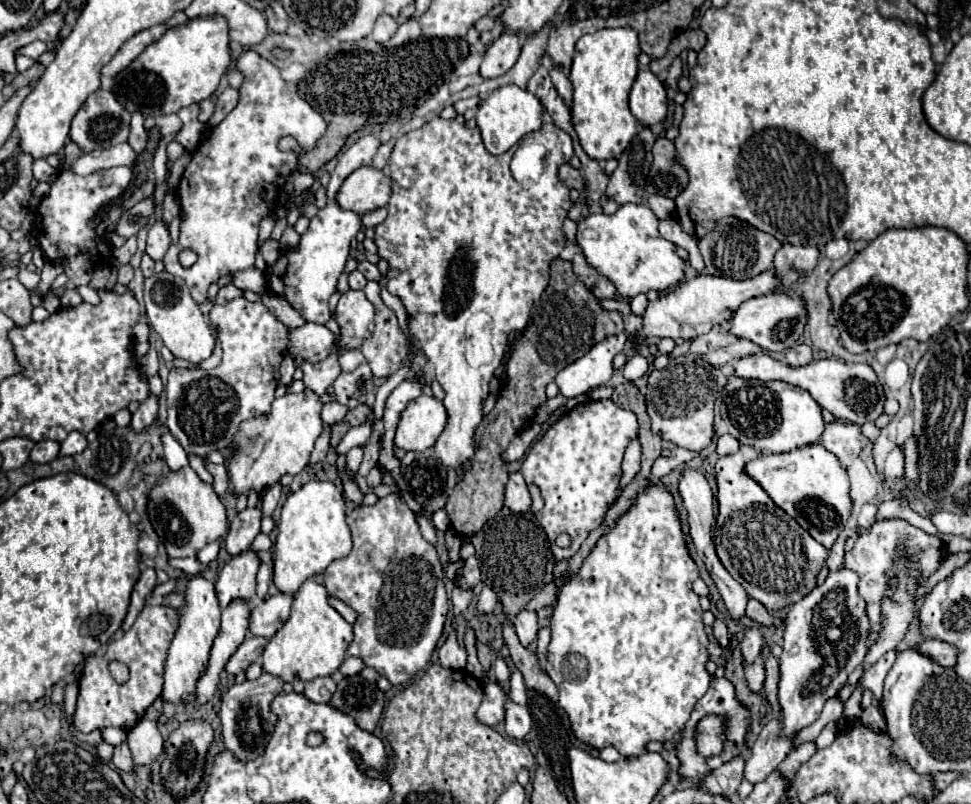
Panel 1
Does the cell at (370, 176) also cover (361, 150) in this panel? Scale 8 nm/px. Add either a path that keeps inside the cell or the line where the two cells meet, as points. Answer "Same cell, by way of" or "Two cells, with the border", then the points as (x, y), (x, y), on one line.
Two cells, with the border (337, 202), (338, 191), (340, 191), (340, 187), (348, 178), (348, 175), (360, 167), (372, 166)

